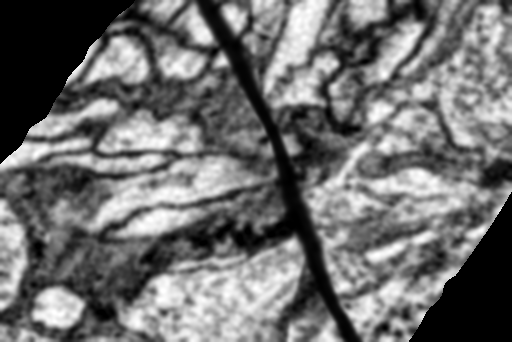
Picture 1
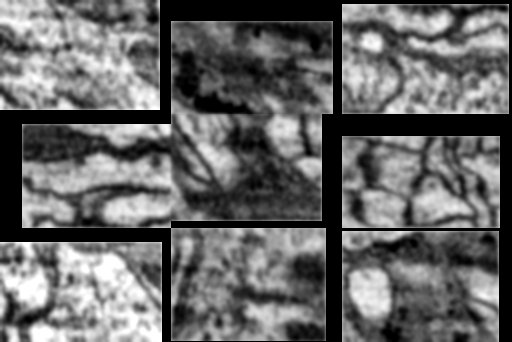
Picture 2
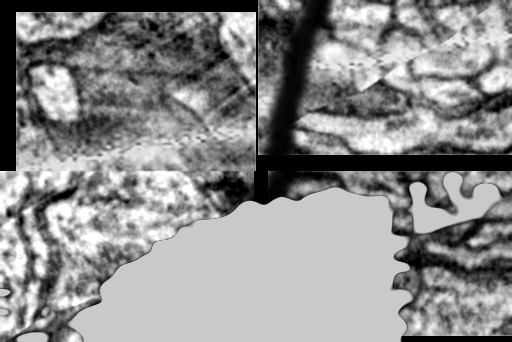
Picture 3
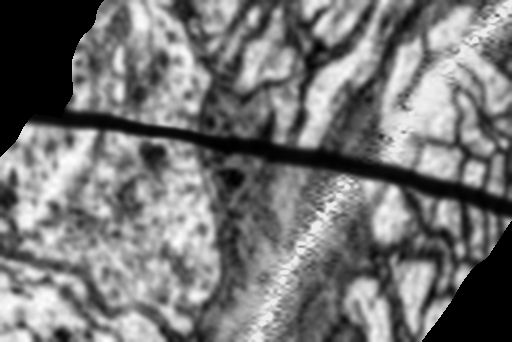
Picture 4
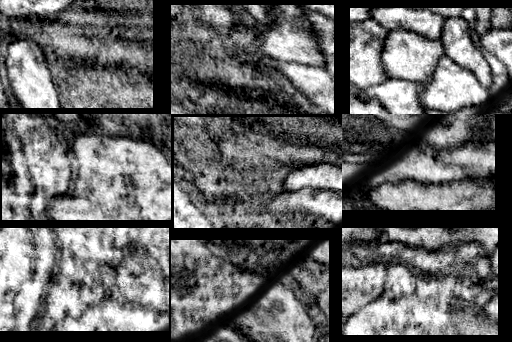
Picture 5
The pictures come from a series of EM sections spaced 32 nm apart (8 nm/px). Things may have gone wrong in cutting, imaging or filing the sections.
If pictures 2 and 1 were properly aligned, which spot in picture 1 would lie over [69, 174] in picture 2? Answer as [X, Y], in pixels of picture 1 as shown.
[292, 46]

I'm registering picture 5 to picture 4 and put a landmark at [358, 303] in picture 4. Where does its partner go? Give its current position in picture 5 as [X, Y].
[209, 17]

